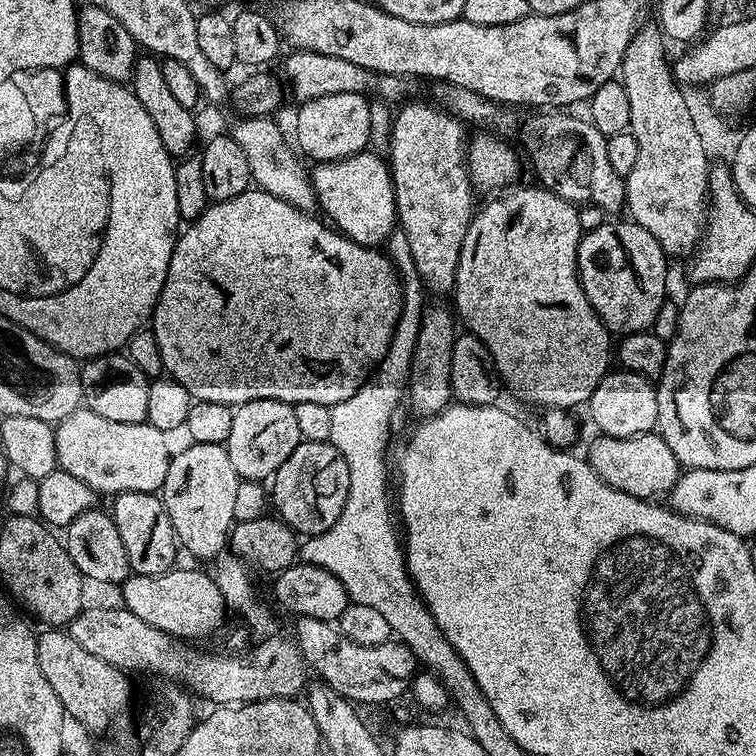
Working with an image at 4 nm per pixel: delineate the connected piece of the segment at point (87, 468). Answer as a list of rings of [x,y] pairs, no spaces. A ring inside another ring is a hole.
[[[81,406],[67,416],[65,420],[59,421],[54,428],[56,434],[56,462],[59,471],[66,474],[74,474],[74,478],[78,478],[78,482],[86,482],[86,486],[90,486],[93,492],[97,494],[115,494],[118,492],[129,492],[130,490],[138,490],[139,492],[159,493],[166,482],[166,470],[170,459],[170,451],[168,452],[169,437],[165,433],[160,432],[154,426],[148,423],[131,424],[130,422],[110,422],[110,418],[102,418],[102,414],[94,414],[86,406]]]

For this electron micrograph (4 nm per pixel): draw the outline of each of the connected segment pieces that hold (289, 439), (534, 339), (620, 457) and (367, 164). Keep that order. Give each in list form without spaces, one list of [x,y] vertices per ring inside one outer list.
[[[251,400],[235,405],[226,447],[241,481],[264,482],[275,476],[282,462],[286,462],[286,458],[290,458],[301,443],[293,405],[281,400]]]
[[[517,183],[515,186],[505,187],[497,191],[484,205],[477,207],[472,214],[472,221],[466,230],[466,238],[462,242],[462,254],[458,258],[458,270],[456,271],[456,287],[454,297],[456,296],[455,311],[462,321],[463,327],[467,331],[473,332],[481,342],[488,348],[488,353],[492,356],[494,371],[501,381],[508,383],[508,388],[516,396],[521,396],[524,400],[529,400],[532,404],[541,404],[541,409],[561,408],[572,410],[575,404],[580,406],[587,405],[590,394],[598,386],[602,377],[607,376],[610,371],[608,365],[608,355],[613,355],[614,344],[611,344],[610,333],[604,324],[598,318],[598,314],[590,306],[586,294],[580,285],[580,277],[576,270],[576,255],[582,229],[578,222],[577,205],[563,200],[559,194],[552,191],[548,186],[535,186],[531,188],[528,184]]]
[[[647,432],[634,438],[610,438],[597,435],[596,440],[588,444],[586,459],[588,465],[606,482],[606,486],[614,486],[614,490],[622,490],[639,500],[652,500],[671,491],[679,480],[682,466],[670,451],[670,446],[659,433]]]
[[[365,150],[350,158],[325,160],[317,163],[310,175],[319,211],[325,212],[323,215],[336,231],[344,233],[354,242],[369,246],[380,246],[387,241],[398,221],[392,170],[383,155],[375,156],[372,150]]]

